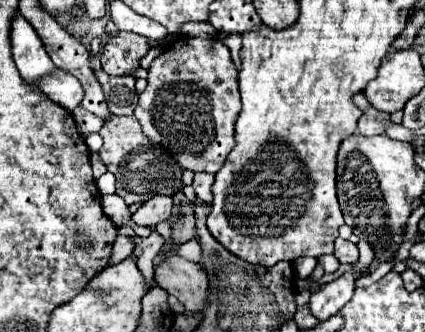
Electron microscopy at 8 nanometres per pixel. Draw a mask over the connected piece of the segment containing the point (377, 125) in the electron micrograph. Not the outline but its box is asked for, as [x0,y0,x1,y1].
[353,94,391,136]

